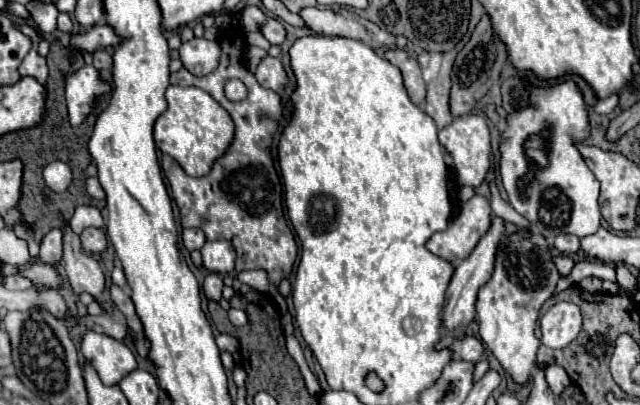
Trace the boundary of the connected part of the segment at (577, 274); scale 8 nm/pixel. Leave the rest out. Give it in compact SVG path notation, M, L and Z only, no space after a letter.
M580 261L578 265L574 265L572 273L566 277L566 279L560 279L558 285L556 285L556 293L558 295L560 291L568 289L572 283L578 283L582 281L584 277L598 277L602 281L612 281L616 283L616 271L612 265L606 265L606 263L600 263L600 261Z

